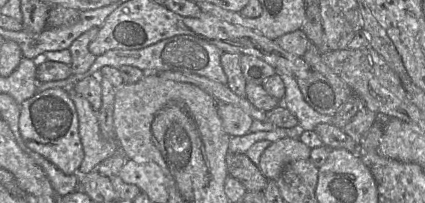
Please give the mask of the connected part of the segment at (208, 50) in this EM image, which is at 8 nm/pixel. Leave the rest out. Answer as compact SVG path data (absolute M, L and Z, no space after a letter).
M183 34L159 41L156 44L139 50L110 50L96 57L95 62L90 69L82 74L73 76L68 81L70 91L75 84L88 76L101 74L100 70L104 66L111 66L119 69L128 65L136 67L144 74L157 74L165 71L178 71L183 73L196 74L206 77L214 82L227 85L227 77L221 66L222 51L216 46L195 37L193 35Z

